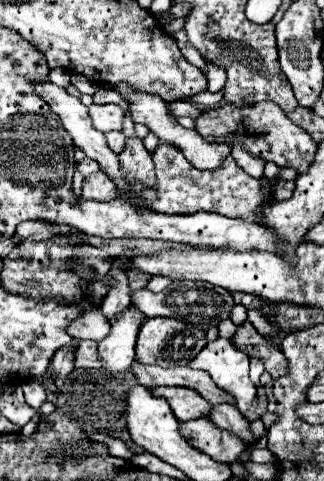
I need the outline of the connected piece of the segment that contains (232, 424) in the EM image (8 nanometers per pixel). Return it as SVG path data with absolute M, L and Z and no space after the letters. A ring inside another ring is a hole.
M225 402L225 404L211 406L211 412L207 418L213 420L213 424L219 428L225 428L229 432L237 432L237 436L241 436L247 444L257 442L257 438L251 436L251 432L249 432L249 420L245 416L241 416L241 412L237 412L235 404Z

